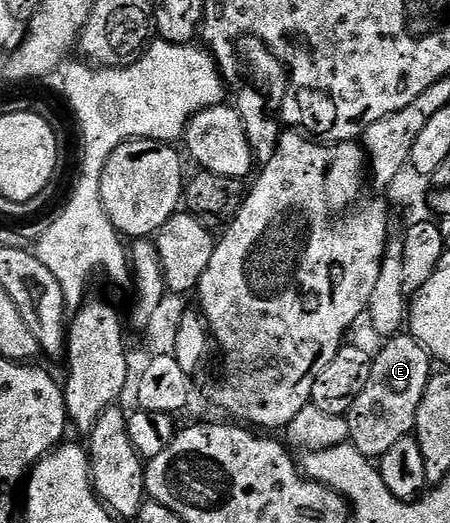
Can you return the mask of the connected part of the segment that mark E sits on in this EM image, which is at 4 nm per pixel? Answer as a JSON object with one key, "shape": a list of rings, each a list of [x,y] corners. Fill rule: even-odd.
{"shape":[[[395,335],[383,345],[386,346],[378,354],[376,352],[373,354],[368,383],[364,383],[364,391],[360,391],[360,395],[356,395],[356,399],[350,402],[348,412],[345,414],[347,425],[350,428],[349,443],[361,451],[365,457],[371,459],[380,458],[382,453],[388,451],[402,436],[413,434],[420,399],[424,399],[424,391],[432,376],[432,368],[430,369],[432,358],[414,336]]]}

